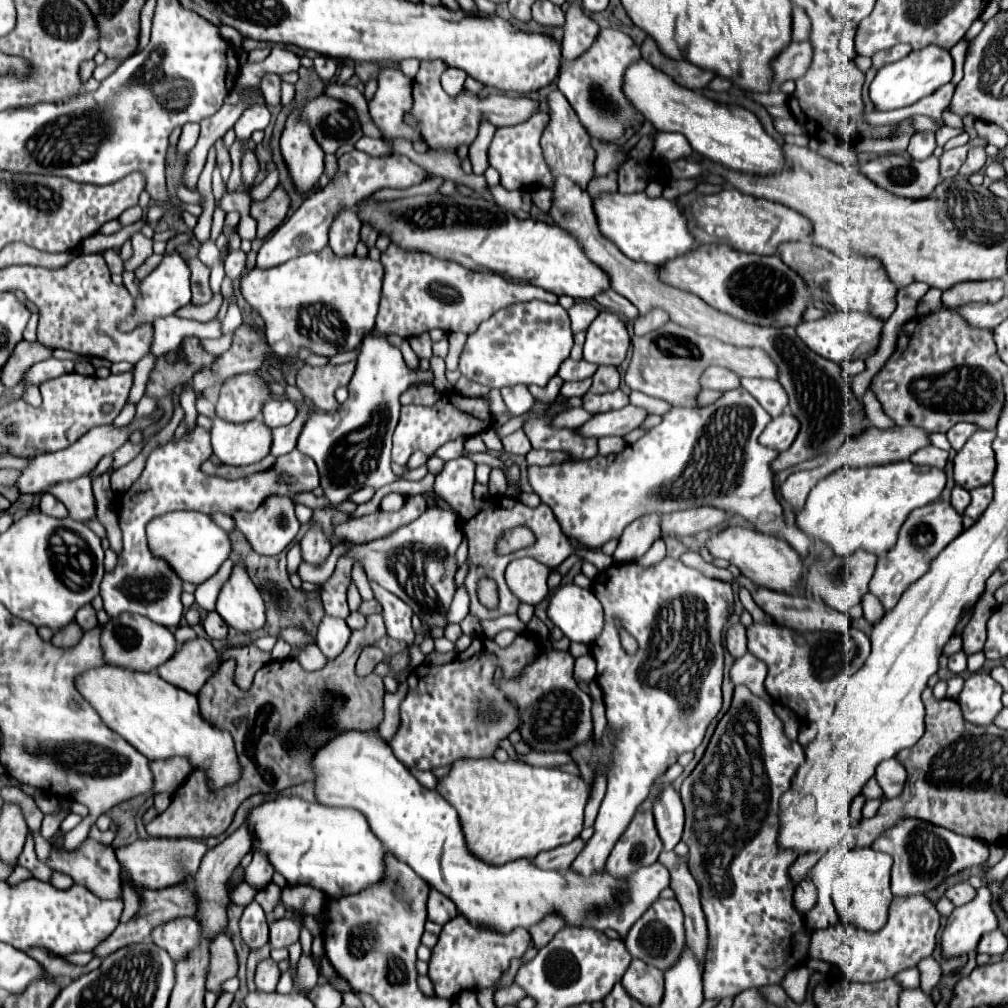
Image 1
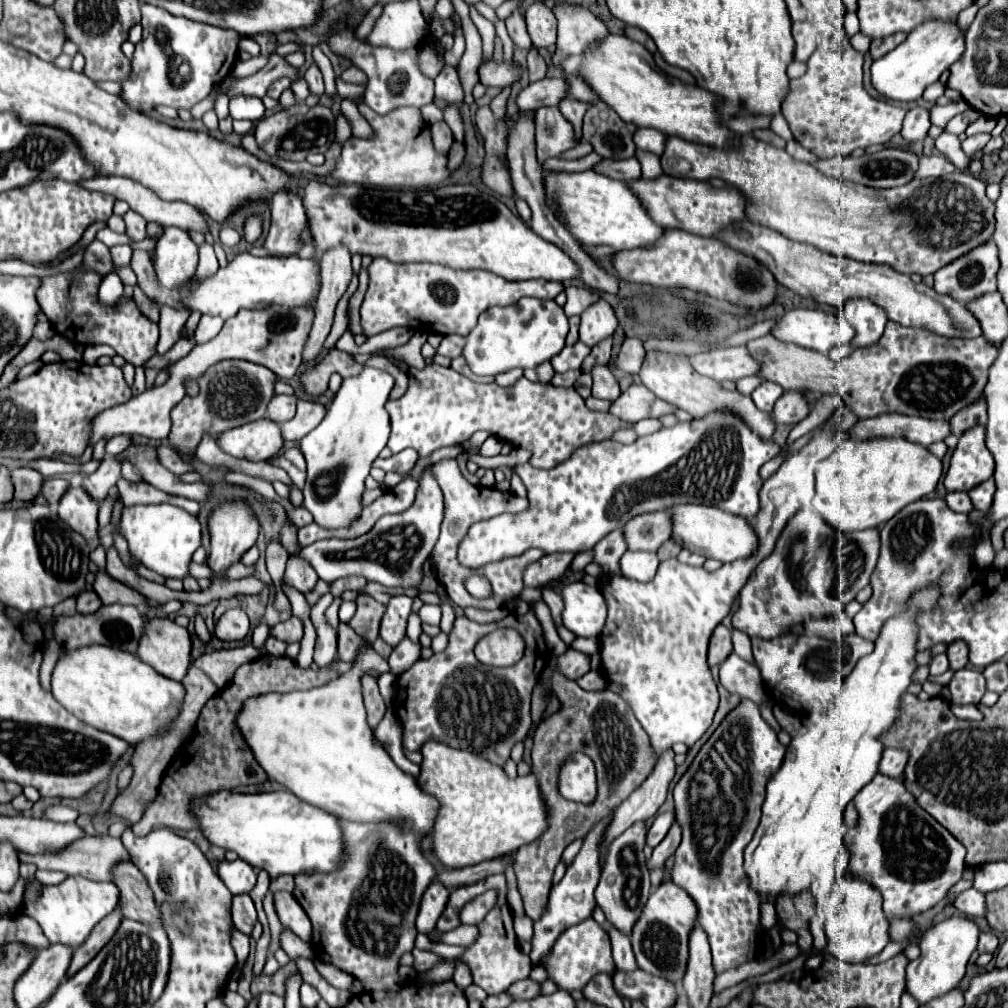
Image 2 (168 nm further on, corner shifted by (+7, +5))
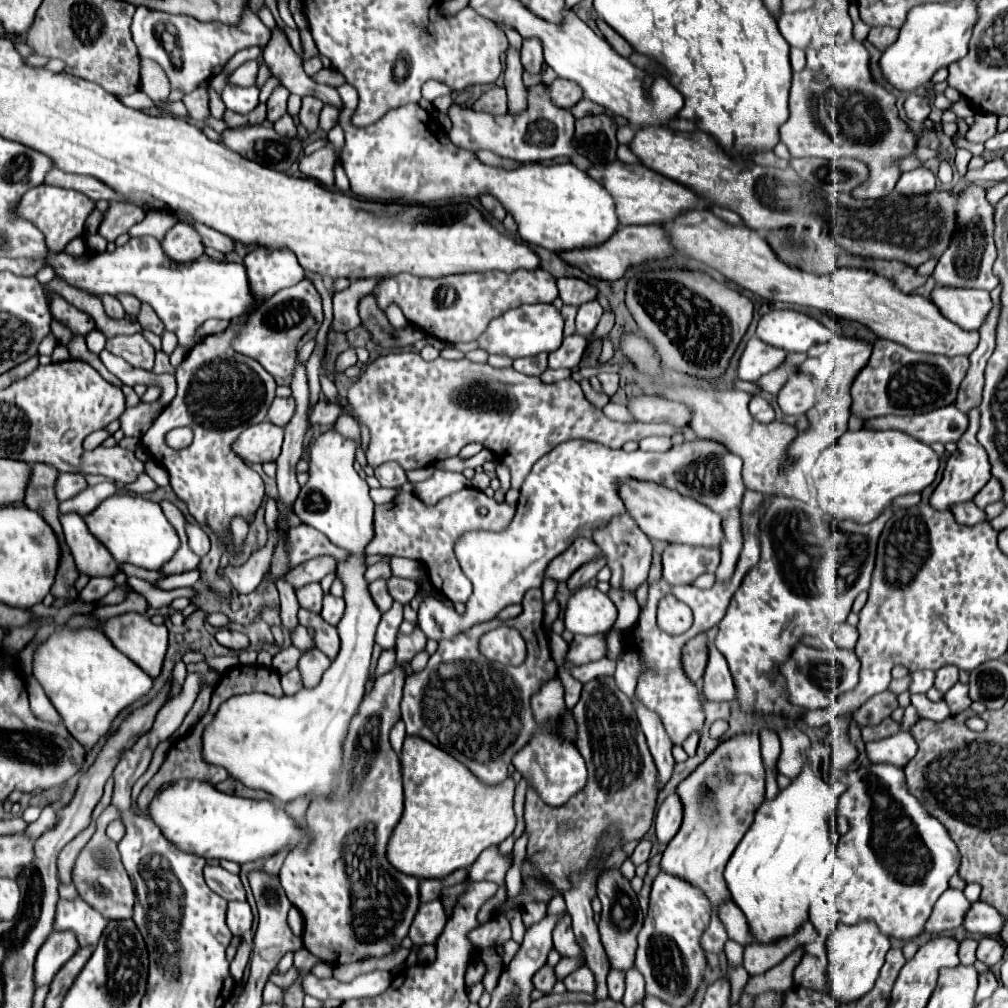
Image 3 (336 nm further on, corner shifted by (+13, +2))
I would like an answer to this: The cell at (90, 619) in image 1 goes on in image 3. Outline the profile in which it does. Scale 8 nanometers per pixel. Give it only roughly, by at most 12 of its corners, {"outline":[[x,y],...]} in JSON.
{"outline":[[90,578],[80,592],[84,602],[96,602],[114,588],[112,578]]}

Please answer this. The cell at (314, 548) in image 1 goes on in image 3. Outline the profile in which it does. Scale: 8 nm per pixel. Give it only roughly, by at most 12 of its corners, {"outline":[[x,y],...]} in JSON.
{"outline":[[310,584],[298,590],[302,608],[320,614],[322,586]]}

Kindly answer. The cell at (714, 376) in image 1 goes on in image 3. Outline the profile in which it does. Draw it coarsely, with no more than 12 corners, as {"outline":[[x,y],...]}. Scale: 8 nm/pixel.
{"outline":[[758,338],[746,344],[738,378],[756,382],[784,364],[788,352]]}

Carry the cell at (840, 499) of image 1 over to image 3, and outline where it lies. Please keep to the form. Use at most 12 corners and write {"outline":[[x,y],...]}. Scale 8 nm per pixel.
{"outline":[[898,430],[844,432],[816,500],[866,524],[930,486],[940,456]]}

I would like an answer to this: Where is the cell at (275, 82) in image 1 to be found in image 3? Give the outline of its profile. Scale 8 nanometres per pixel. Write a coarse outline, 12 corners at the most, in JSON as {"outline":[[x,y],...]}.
{"outline":[[284,86],[268,98],[268,122],[286,114],[288,92]]}

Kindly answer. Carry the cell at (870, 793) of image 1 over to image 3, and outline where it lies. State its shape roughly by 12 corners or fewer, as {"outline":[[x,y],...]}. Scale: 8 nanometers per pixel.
{"outline":[[904,770],[842,776],[840,922],[912,940],[958,872]]}

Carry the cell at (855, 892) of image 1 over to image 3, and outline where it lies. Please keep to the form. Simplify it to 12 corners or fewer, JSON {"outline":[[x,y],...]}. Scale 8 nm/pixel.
{"outline":[[870,922],[836,924],[826,940],[830,996],[868,994],[890,950]]}

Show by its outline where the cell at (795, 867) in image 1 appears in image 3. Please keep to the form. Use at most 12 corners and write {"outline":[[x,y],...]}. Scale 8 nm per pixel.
{"outline":[[728,940],[724,952],[730,964],[742,962],[742,946]]}

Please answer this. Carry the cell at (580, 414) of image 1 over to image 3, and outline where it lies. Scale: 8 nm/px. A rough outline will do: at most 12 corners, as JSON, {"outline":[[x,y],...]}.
{"outline":[[608,402],[602,410],[610,420],[634,422],[630,410]]}

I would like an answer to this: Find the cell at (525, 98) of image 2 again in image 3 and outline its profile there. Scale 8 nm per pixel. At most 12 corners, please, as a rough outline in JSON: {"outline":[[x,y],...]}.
{"outline":[[556,78],[550,96],[556,106],[572,108],[582,100],[582,88]]}

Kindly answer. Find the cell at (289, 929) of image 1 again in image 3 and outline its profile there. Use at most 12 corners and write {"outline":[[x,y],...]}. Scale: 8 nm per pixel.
{"outline":[[306,948],[294,954],[294,966],[302,974],[310,972],[314,964],[322,962]]}

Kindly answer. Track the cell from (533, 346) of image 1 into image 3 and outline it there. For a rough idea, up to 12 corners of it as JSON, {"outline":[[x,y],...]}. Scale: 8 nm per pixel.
{"outline":[[522,304],[478,338],[488,354],[552,352],[564,320],[552,304]]}

